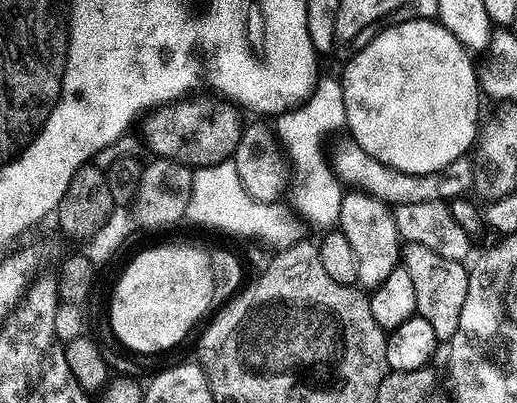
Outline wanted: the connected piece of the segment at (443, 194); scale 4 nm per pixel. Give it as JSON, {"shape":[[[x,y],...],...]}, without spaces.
{"shape":[[[345,140],[345,143],[342,144],[341,147],[337,150],[337,156],[336,154],[332,157],[331,165],[333,168],[334,173],[337,175],[338,178],[341,179],[342,183],[346,187],[349,188],[362,188],[365,193],[367,194],[374,194],[375,197],[377,197],[379,200],[383,200],[385,203],[387,203],[391,208],[396,208],[399,206],[402,206],[403,204],[431,204],[432,202],[444,202],[446,204],[453,201],[455,198],[463,198],[466,197],[470,192],[469,189],[474,189],[476,180],[477,180],[477,167],[475,165],[474,159],[472,157],[466,156],[463,158],[456,158],[455,160],[451,160],[451,164],[447,164],[443,168],[439,168],[435,172],[427,172],[426,174],[412,174],[411,172],[399,172],[399,168],[391,168],[387,164],[383,164],[379,160],[375,160],[375,156],[371,156],[367,152],[363,152],[363,148],[359,148],[359,144],[357,142],[354,142],[352,140]]]}

